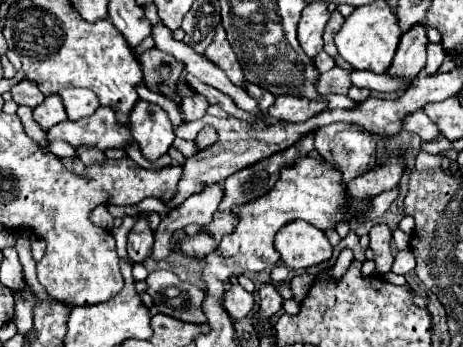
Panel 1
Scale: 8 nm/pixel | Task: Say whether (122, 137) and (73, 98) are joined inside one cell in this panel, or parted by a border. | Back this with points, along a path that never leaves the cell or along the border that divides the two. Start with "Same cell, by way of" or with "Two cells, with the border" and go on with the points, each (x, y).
Two cells, with the border (68, 120), (77, 121), (78, 119), (90, 118), (94, 114), (94, 111), (96, 111), (96, 109), (98, 109), (98, 107), (101, 106)

